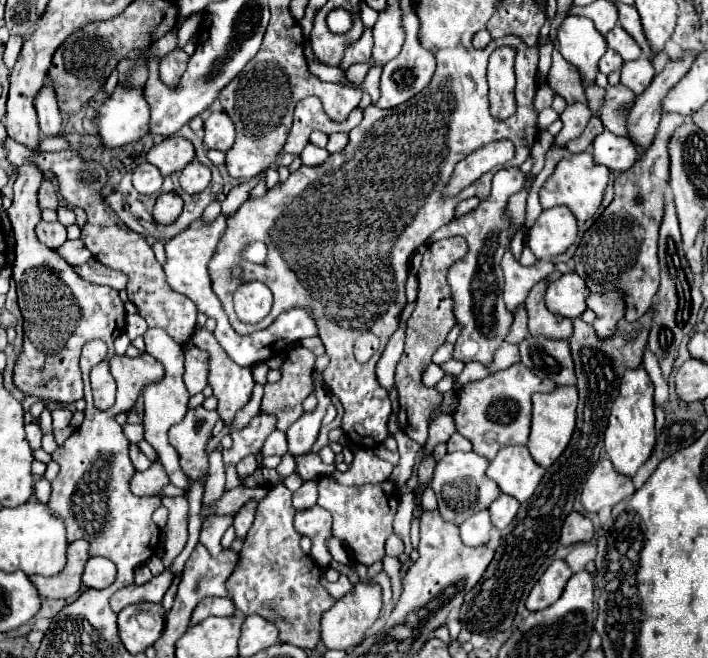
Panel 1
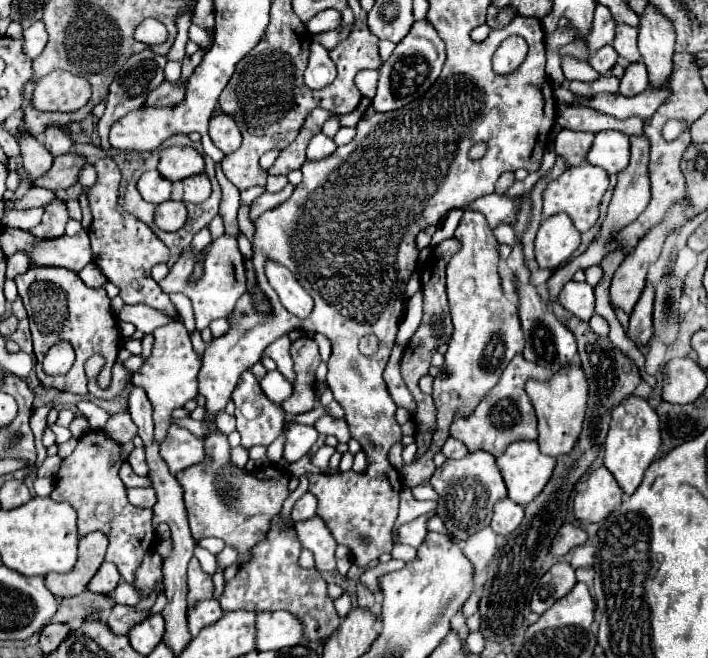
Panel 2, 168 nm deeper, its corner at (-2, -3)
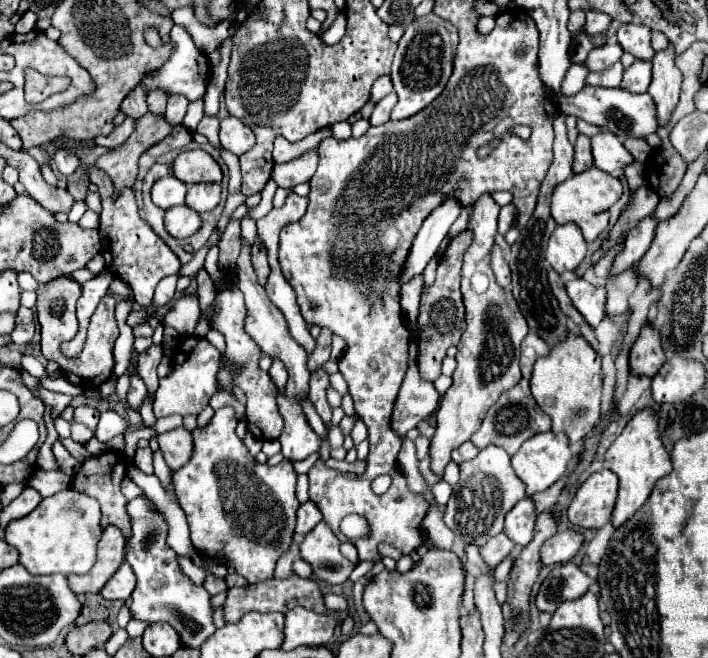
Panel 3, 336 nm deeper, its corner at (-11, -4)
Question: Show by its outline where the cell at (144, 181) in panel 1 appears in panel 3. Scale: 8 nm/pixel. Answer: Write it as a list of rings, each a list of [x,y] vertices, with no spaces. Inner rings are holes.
[[[163,176],[163,178],[159,178],[155,184],[153,184],[153,188],[151,188],[151,198],[153,198],[153,202],[159,206],[159,208],[163,208],[163,210],[167,210],[167,208],[171,208],[171,206],[179,206],[179,204],[183,204],[185,202],[185,184],[183,182],[179,182],[175,176]]]

